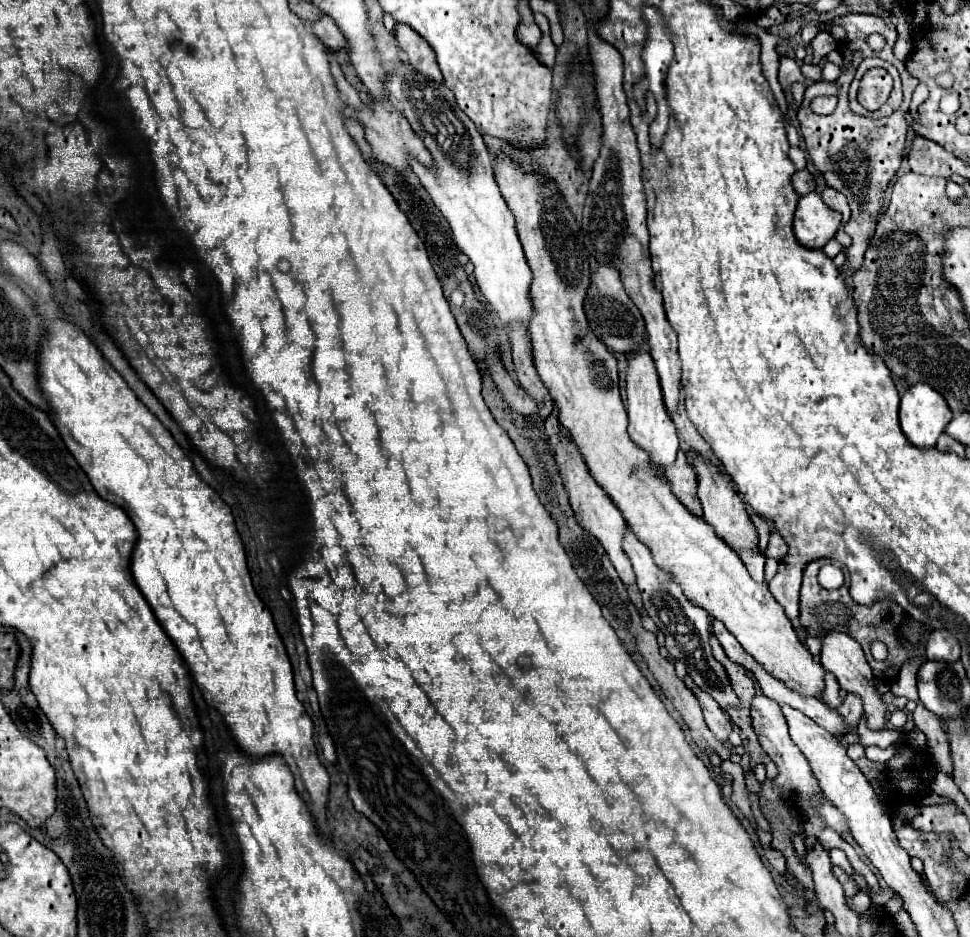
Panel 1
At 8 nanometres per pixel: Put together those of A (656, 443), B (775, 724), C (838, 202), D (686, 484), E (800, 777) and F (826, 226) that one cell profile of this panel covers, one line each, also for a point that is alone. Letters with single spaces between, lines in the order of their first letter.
A
B E
C
D
F

